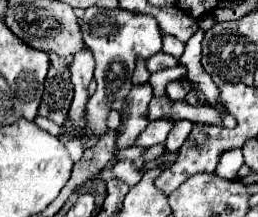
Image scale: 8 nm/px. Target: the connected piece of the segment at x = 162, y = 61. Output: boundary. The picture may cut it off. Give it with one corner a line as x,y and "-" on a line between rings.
157,53
157,55
153,55
151,59
145,61
149,73
155,73
155,71
161,71
161,69
167,69
167,67
173,67
177,63
179,61
175,57
171,57
171,55
167,55
167,53

